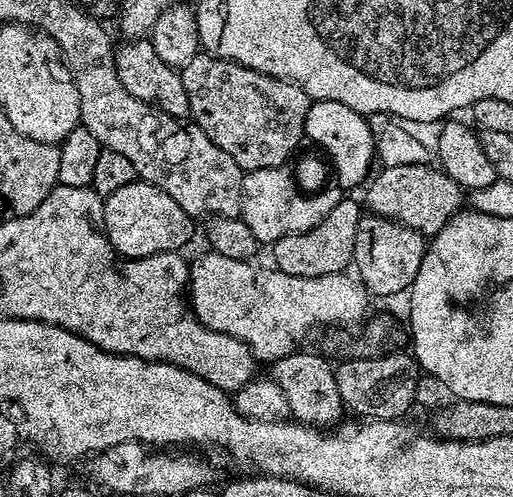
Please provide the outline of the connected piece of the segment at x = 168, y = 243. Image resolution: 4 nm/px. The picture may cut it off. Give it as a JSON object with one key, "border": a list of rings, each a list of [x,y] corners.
{"border":[[[136,182],[129,186],[121,186],[121,190],[113,190],[113,194],[105,197],[103,202],[102,231],[107,234],[107,241],[120,257],[140,260],[143,256],[152,256],[162,252],[179,252],[191,240],[191,224],[193,217],[185,214],[169,194],[165,194],[157,186]]]}

